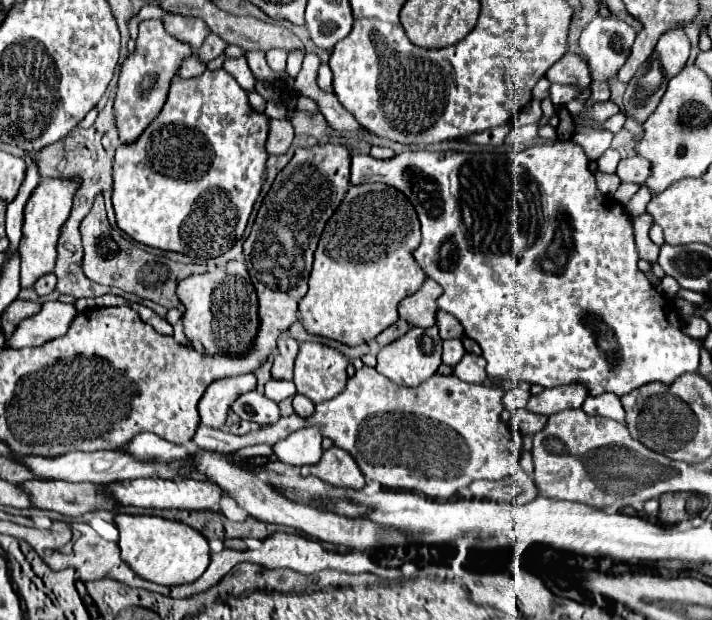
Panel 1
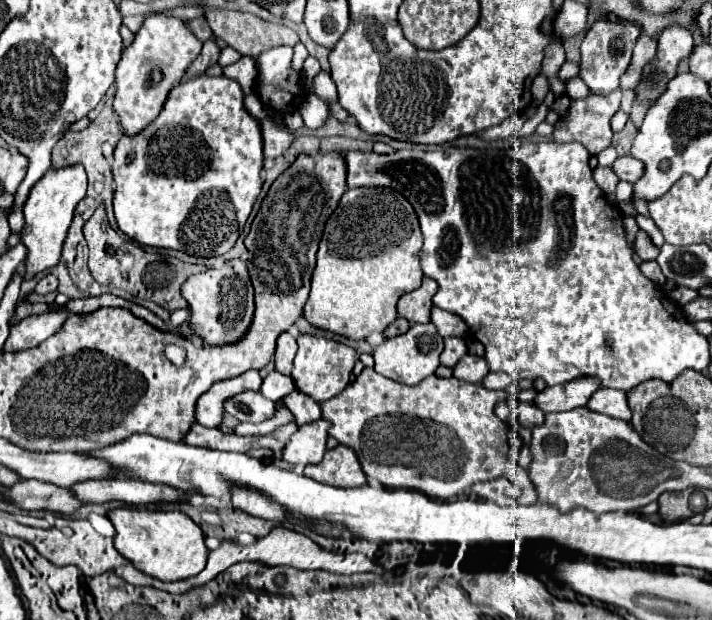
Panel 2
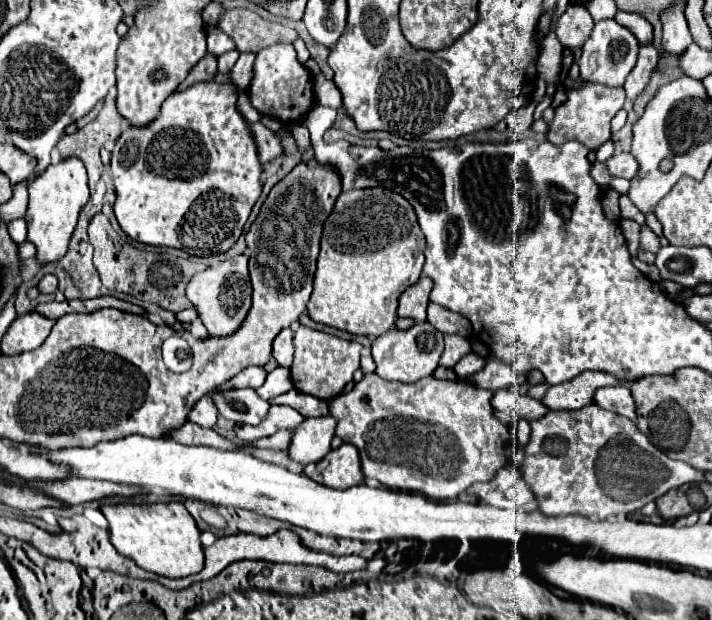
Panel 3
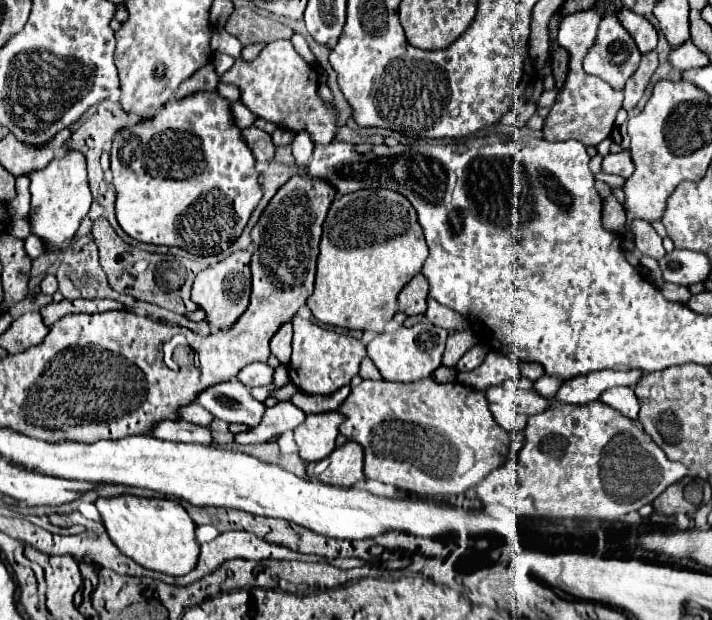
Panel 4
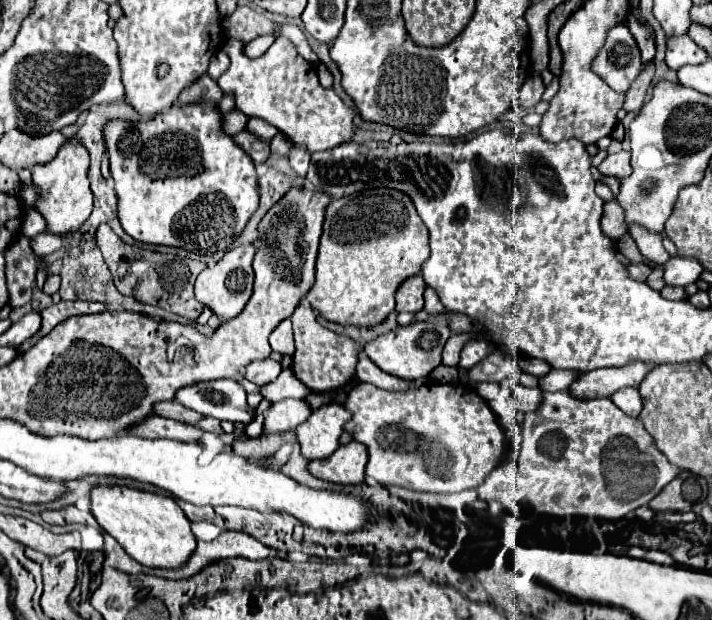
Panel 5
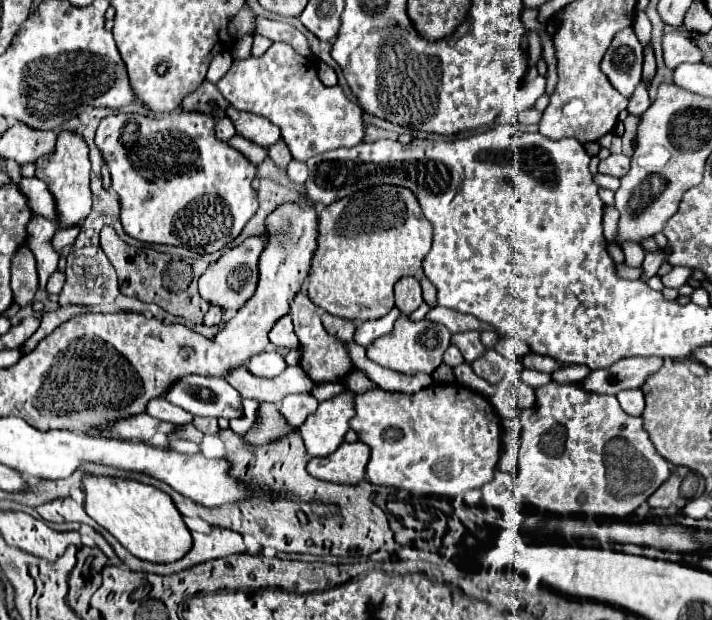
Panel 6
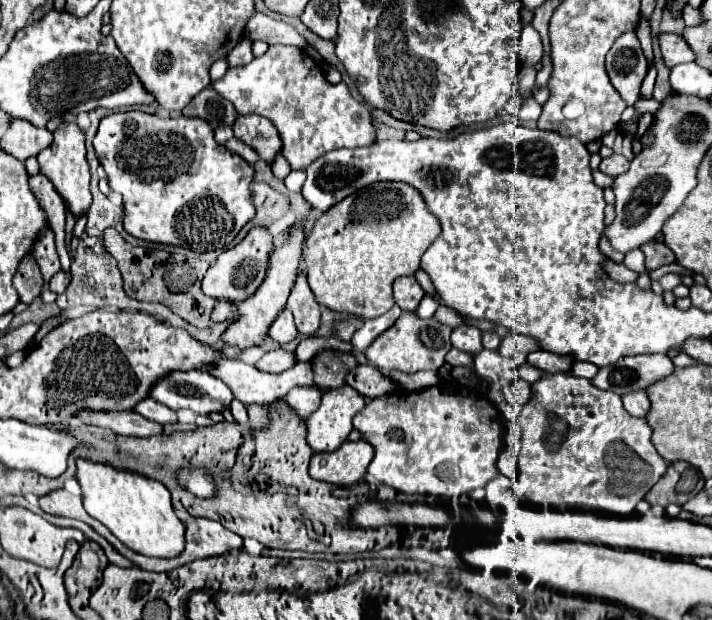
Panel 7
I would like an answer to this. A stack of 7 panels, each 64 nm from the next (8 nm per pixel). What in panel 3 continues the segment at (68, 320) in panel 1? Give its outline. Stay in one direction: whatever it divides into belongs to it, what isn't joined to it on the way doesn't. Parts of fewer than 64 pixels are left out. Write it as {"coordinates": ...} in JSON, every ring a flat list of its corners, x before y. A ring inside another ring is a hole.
{"coordinates":[[28,312,16,316,8,332,2,338,2,354,20,354,38,348,50,334,54,322,40,316,38,312]]}

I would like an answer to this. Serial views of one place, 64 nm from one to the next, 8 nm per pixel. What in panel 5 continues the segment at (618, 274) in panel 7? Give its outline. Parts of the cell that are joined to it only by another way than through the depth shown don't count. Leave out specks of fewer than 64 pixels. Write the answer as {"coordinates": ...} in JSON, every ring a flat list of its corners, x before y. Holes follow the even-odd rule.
{"coordinates":[[642,262,642,264,628,264,628,266,626,266,626,270,628,270,630,278,640,280,640,282,644,282,644,280,650,276,650,272,652,272,644,262]]}

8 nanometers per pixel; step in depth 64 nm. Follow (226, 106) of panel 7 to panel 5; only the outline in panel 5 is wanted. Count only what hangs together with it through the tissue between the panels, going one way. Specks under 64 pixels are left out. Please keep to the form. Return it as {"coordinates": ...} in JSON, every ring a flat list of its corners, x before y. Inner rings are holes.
{"coordinates":[[204,74,202,78,198,78,190,88,186,88,180,98,178,98,178,104,182,106,188,106,188,104,200,104,200,102,210,102,214,106,220,104,222,100,222,90,220,86,216,84,216,80,212,80,208,74]]}

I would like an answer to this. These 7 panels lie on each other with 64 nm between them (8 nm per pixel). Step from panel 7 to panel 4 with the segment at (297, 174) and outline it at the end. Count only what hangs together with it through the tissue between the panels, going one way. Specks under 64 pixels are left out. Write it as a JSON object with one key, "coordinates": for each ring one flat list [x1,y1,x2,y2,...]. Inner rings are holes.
{"coordinates":[[300,132,294,136,294,142,292,142,292,156,294,156,294,162,298,166,298,170,306,170,306,166,310,164,310,158,312,158,312,140,306,132]]}

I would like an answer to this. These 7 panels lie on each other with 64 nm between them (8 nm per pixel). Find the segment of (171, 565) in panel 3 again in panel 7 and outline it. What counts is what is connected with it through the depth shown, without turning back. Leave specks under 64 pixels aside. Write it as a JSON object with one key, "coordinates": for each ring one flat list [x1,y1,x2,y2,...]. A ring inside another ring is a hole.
{"coordinates":[[76,458,76,480,84,494,86,512,110,528,110,532,134,552,156,558,174,558,184,550,184,524,176,516,170,492,162,482,90,458]]}

